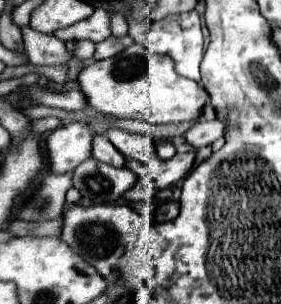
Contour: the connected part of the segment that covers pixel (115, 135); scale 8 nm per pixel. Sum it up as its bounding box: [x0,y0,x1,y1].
[103,129,157,163]

